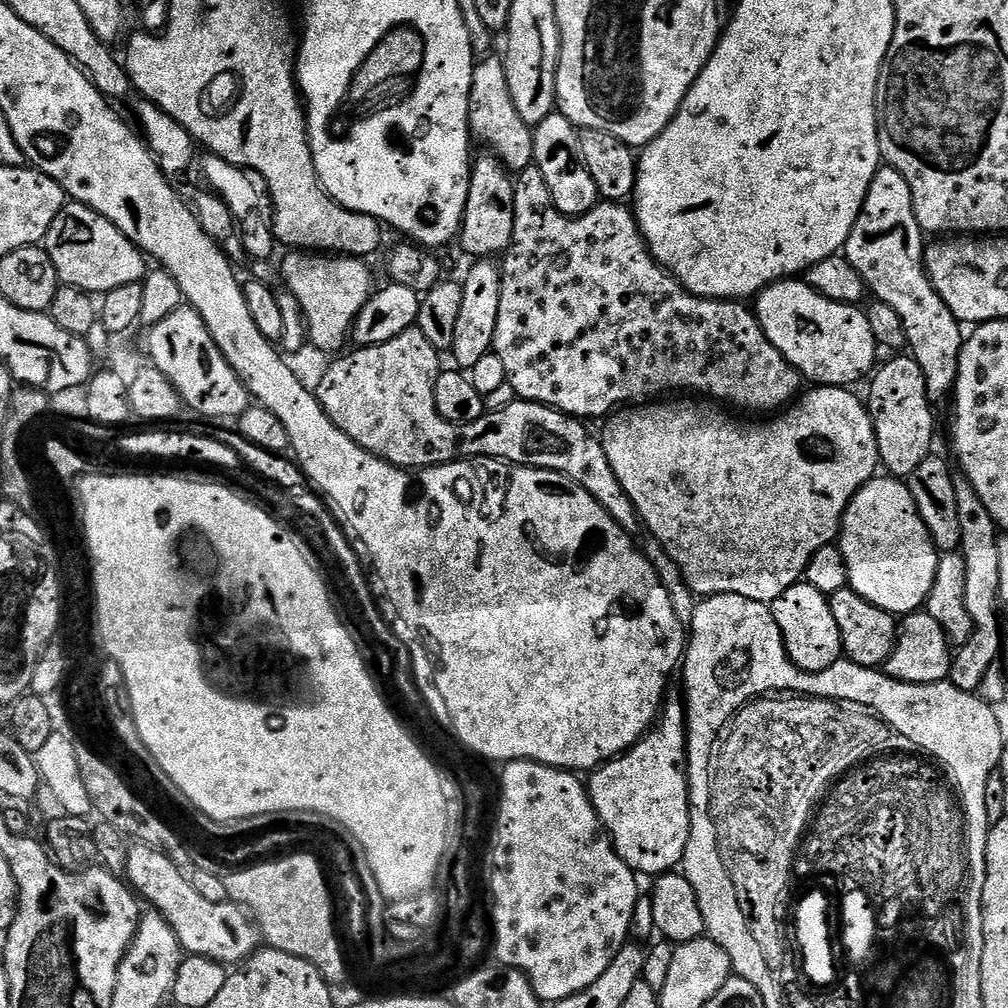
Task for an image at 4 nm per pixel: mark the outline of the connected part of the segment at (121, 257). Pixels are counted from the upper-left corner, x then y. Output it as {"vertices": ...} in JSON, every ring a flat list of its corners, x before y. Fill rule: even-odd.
{"vertices":[[65,203,42,244,50,254,50,262,54,262,54,270,58,270,61,285,69,284,81,288,83,292,103,294,118,290,118,286,139,284,150,271,144,253,130,243,106,217,85,204]]}

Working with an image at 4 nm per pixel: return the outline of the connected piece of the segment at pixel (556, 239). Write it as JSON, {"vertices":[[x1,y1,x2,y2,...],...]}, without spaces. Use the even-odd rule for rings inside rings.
{"vertices":[[531,166,525,169,515,177,514,183,516,185,514,190,514,238,502,260,498,327,494,330,492,351,498,354,498,358,502,358,502,366,506,366,508,375,507,384,514,388,519,399,528,400,532,404,544,404,547,408,557,408,560,412,565,412,567,416,577,418,601,416,604,418,613,410,619,409,629,402,636,402,641,398,659,397,656,395,666,391,667,388,689,388,692,391,689,393,692,394,709,392,713,396,709,396,713,401,729,400,730,403,737,404,740,408,749,408,752,412,768,412,771,408,780,407,783,409,801,391,800,373,794,366,787,364,784,361,784,355,768,341,759,320,756,319,755,311,740,302,706,300,702,296,695,296,694,293,687,292,676,281,675,276,671,272,667,272,652,257,648,243,640,233,640,223,636,220,636,213,627,203,604,200,593,206,586,214,567,216,562,214,562,210,558,210,558,206,554,206,554,202,550,198,550,190,546,186,546,178,542,178,539,168]]}

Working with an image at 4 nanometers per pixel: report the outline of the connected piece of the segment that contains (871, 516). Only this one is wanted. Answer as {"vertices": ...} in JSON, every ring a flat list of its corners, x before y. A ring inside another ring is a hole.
{"vertices":[[884,474,864,484,850,502,840,525,838,546,846,558,848,587,853,588,866,602,903,618,910,612,919,612,927,605,928,595,938,574,941,553,928,532,926,522,918,514,918,506,903,479]]}

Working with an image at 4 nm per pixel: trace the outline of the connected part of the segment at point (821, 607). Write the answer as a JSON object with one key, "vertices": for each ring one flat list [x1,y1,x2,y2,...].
{"vertices":[[806,582,790,586,790,590,773,600,770,607,774,622,778,622,778,630,782,630,784,649,802,671,824,672,842,659,842,634,838,630,838,622,834,622,831,599,814,590,814,586]]}

